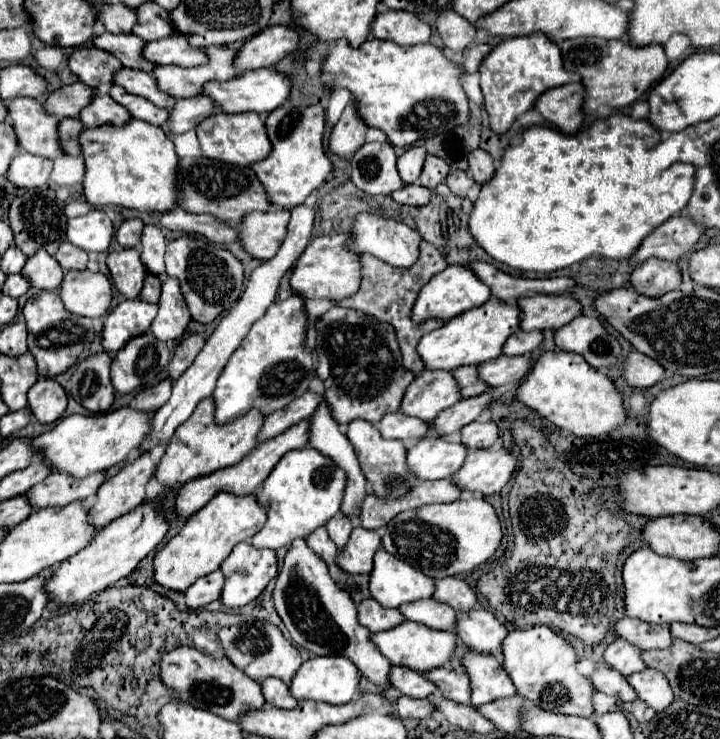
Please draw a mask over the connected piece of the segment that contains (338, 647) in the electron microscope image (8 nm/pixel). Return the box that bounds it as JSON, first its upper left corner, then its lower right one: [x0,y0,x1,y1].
[274,539,390,687]

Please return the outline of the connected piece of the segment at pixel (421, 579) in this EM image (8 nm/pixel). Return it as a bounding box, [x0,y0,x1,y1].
[370,549,434,609]

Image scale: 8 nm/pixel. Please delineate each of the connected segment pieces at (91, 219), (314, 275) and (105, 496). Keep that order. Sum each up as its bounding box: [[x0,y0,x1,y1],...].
[[66,209,114,253],[290,235,360,303],[90,455,156,527]]

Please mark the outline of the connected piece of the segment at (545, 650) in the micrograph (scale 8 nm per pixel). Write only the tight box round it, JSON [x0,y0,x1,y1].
[502,625,592,715]

